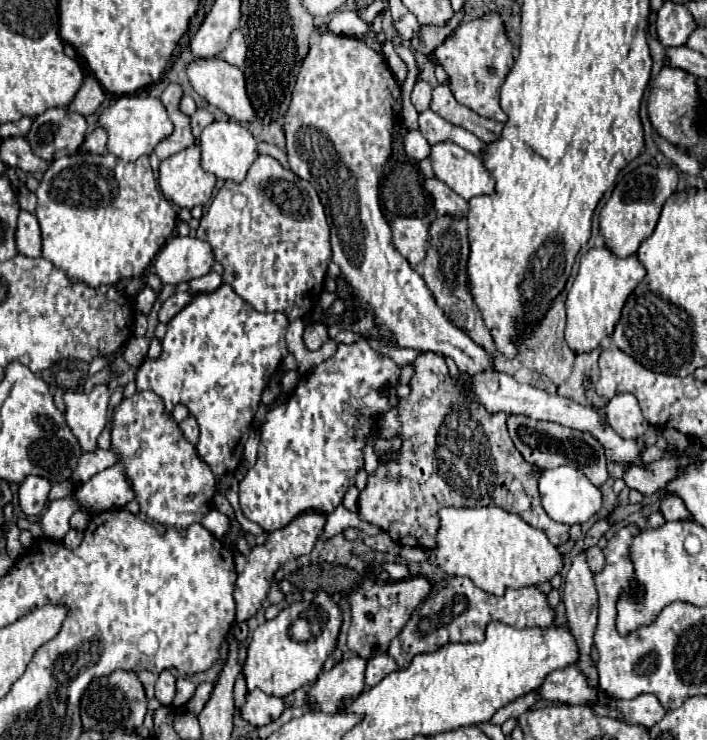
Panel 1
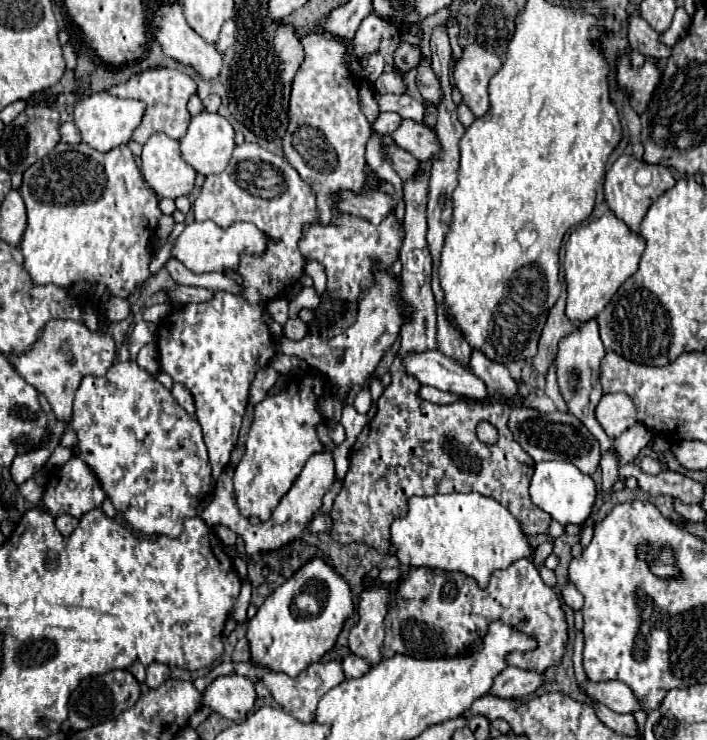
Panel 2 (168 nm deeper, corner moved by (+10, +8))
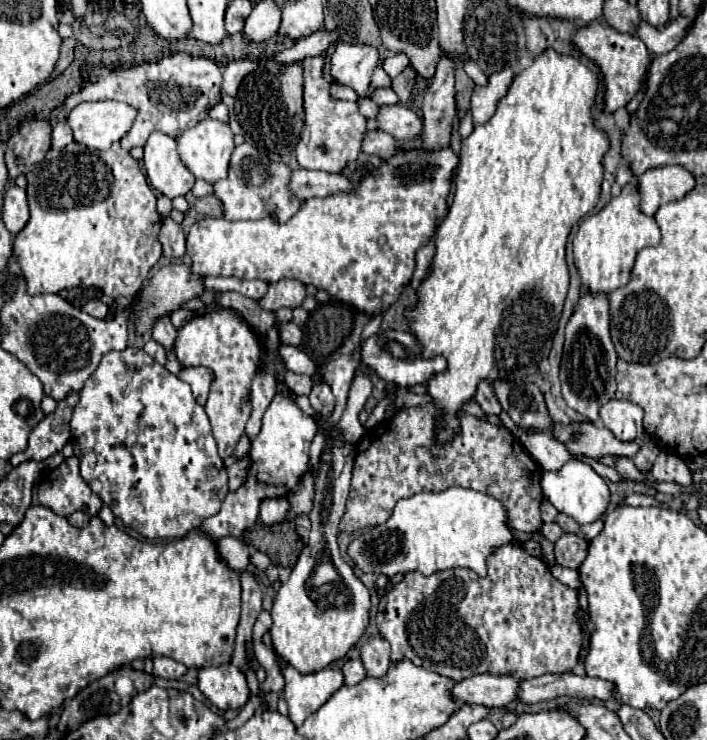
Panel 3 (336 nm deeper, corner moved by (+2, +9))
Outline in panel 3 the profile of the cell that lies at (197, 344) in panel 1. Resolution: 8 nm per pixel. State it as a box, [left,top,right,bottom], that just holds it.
[175,309,261,457]

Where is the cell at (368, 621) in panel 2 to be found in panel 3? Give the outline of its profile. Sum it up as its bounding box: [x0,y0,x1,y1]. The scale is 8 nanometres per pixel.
[361,635,389,679]

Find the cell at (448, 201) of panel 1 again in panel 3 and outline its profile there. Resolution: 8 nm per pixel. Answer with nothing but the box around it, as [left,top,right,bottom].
[361,131,399,159]

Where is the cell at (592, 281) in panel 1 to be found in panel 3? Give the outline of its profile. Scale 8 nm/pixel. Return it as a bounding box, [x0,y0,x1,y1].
[573,183,659,293]

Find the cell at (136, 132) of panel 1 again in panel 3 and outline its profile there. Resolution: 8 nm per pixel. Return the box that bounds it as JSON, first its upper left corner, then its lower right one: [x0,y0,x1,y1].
[67,101,137,149]

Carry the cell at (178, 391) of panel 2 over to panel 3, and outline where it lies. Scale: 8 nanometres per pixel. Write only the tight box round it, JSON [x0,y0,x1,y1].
[177,367,213,405]

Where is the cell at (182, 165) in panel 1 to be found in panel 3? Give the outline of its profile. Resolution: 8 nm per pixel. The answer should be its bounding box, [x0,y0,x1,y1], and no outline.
[143,131,195,199]

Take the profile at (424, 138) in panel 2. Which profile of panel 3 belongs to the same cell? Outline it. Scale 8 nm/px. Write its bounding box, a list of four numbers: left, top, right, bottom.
[375,105,423,141]

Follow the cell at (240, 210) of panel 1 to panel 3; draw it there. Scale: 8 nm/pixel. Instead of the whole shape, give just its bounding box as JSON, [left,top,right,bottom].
[215,143,301,223]

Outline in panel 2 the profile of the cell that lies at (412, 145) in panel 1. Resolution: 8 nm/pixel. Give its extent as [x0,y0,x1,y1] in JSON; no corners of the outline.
[373,112,403,136]

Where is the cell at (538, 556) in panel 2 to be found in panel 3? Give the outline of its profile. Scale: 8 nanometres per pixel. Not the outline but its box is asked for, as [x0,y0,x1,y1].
[541,523,563,543]

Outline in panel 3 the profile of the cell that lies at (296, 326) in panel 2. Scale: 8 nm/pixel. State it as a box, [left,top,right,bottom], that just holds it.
[279,321,303,345]

